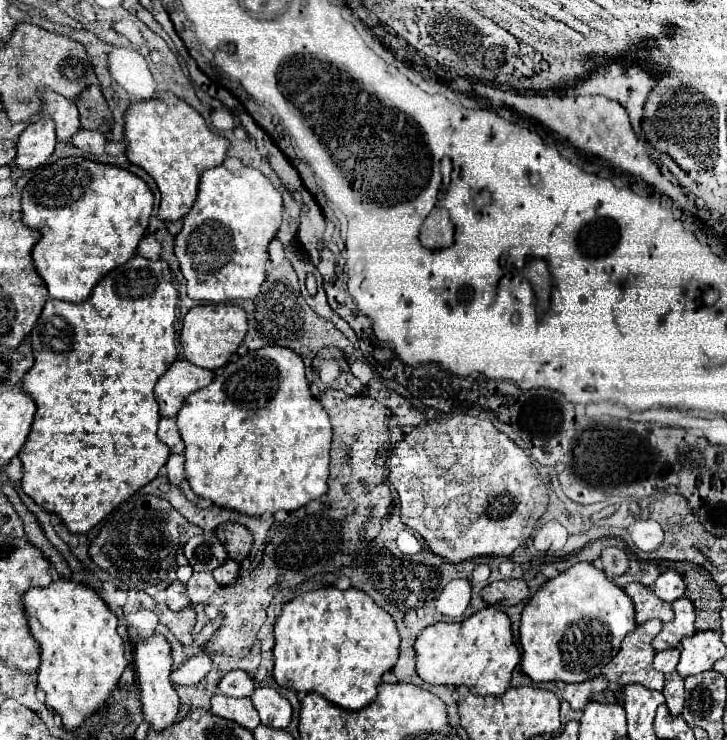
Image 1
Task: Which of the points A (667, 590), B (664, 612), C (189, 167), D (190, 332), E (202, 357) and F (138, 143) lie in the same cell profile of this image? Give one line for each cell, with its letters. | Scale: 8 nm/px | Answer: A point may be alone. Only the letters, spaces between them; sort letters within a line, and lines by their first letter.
A
B
C F
D E

